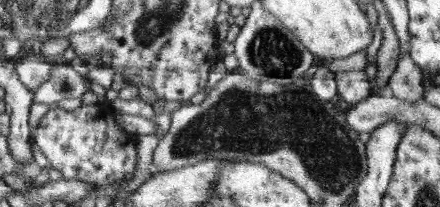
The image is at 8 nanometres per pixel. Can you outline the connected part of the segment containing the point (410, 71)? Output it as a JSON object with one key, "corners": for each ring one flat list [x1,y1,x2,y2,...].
{"corners":[[409,49,396,60,396,63,394,73,390,75,386,84,392,90,392,97,410,104,422,100,424,89,421,86,421,78,423,73,412,61]]}

